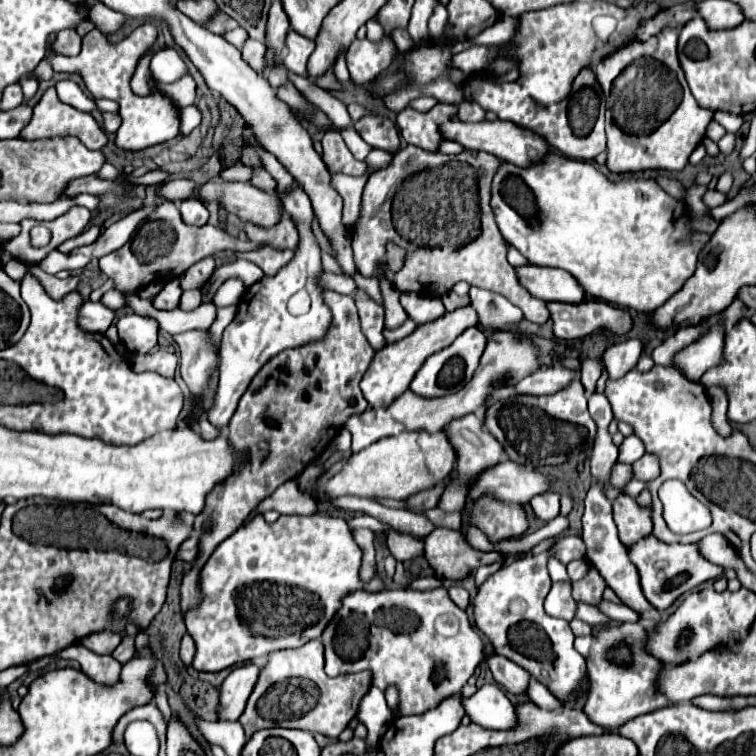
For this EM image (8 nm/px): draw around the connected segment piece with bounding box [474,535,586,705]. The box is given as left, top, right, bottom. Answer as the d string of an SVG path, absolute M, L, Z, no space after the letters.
M566 535L550 550L540 553L540 555L524 555L520 559L514 559L512 563L506 563L500 571L496 571L480 589L474 599L474 617L478 629L492 641L494 651L498 655L508 657L516 665L524 667L534 679L538 679L542 685L548 687L548 691L564 699L566 703L574 705L584 693L586 693L586 659L574 649L574 633L568 625L568 621L554 619L546 615L544 611L544 599L552 587L550 575L548 575L548 559L554 554L557 558L569 557L569 562L585 556L586 547L582 543L582 538L574 535Z

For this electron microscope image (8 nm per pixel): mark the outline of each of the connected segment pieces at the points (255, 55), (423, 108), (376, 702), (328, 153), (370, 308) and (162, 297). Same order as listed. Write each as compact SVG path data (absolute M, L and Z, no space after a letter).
M248 39L242 47L242 57L250 67L254 67L258 73L264 73L266 69L266 47L258 43L256 39Z
M420 97L410 102L410 107L419 112L428 112L438 101L433 97Z
M372 687L372 689L364 695L364 699L362 699L356 719L366 725L366 743L368 743L368 749L376 747L378 739L386 733L388 723L394 719L394 717L392 717L392 711L390 711L388 705L386 705L384 693L378 691L376 687Z
M328 131L322 137L322 145L324 145L324 163L328 165L328 171L332 175L344 173L344 175L360 177L374 173L366 161L354 159L354 155L348 151L346 143L340 137L340 131Z
M358 289L358 293L354 295L354 301L356 301L356 307L358 307L358 313L360 313L360 323L362 323L362 331L364 335L368 337L370 341L370 317L384 317L382 313L382 307L378 307L364 289Z
M179 278L171 279L164 285L164 289L154 297L152 305L156 309L176 309L180 295L182 295L182 289L180 289Z

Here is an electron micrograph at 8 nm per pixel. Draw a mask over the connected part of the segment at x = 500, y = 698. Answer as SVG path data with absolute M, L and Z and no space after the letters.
M482 685L472 697L464 699L466 715L486 729L514 727L514 707L498 685Z

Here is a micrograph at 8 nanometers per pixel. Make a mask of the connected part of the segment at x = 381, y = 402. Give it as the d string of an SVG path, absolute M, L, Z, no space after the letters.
M472 305L456 309L452 313L446 313L442 319L436 319L434 323L426 323L426 325L418 325L414 333L410 333L406 339L398 341L398 343L390 343L386 345L382 351L376 351L374 355L374 363L370 365L370 371L366 371L360 389L368 401L368 405L374 411L384 411L386 407L390 407L390 403L394 403L410 385L412 377L416 375L416 371L422 367L422 363L436 351L448 347L462 331L466 331L468 327L474 327L478 323L476 319L476 311L472 309Z

